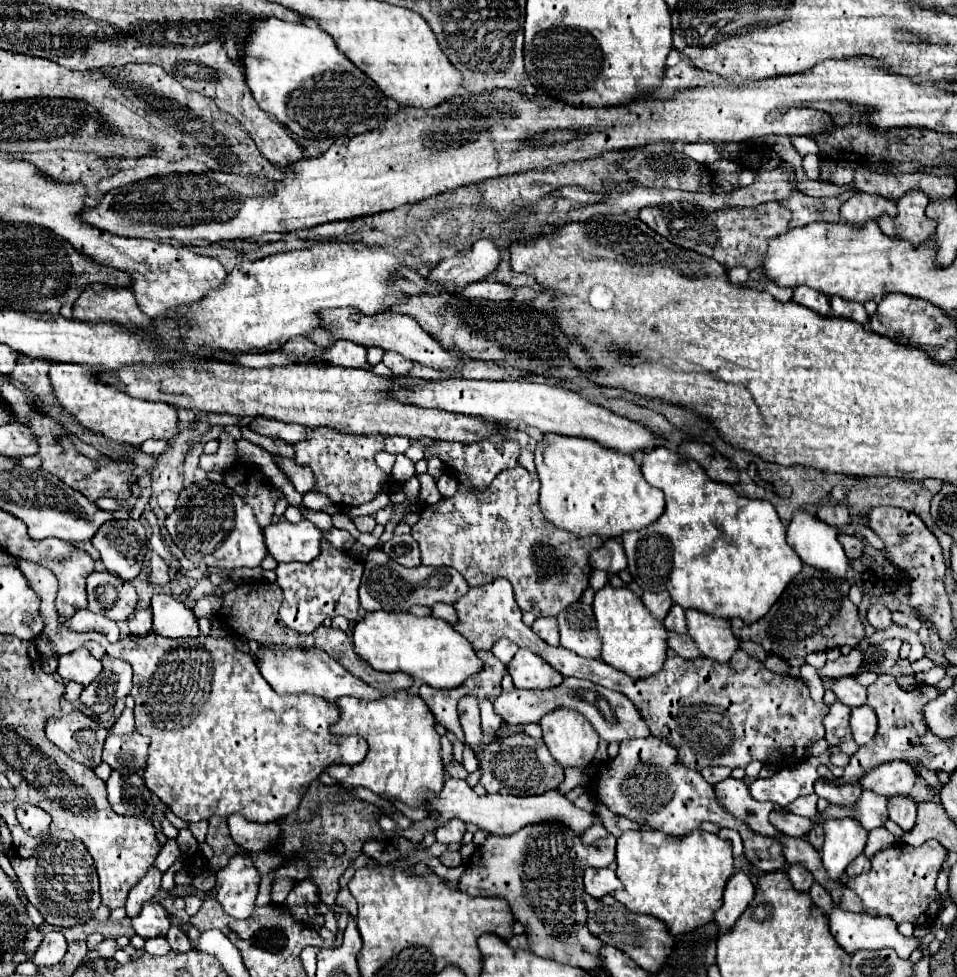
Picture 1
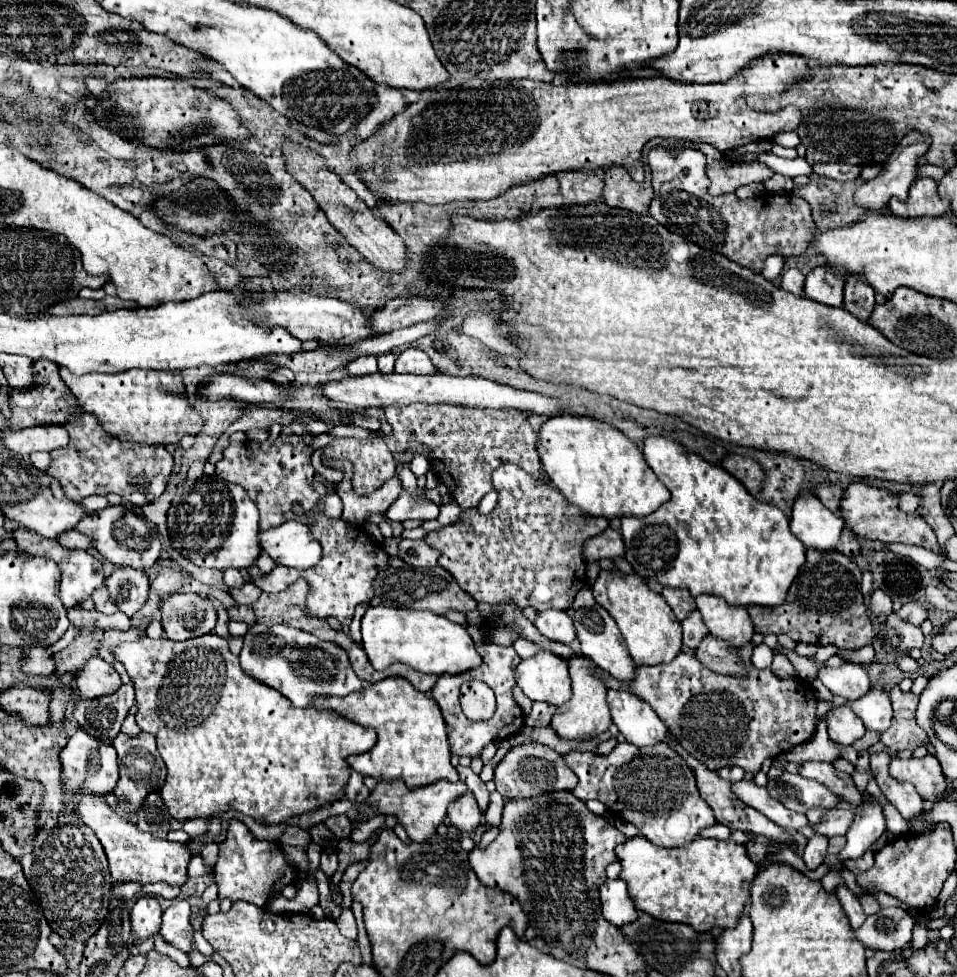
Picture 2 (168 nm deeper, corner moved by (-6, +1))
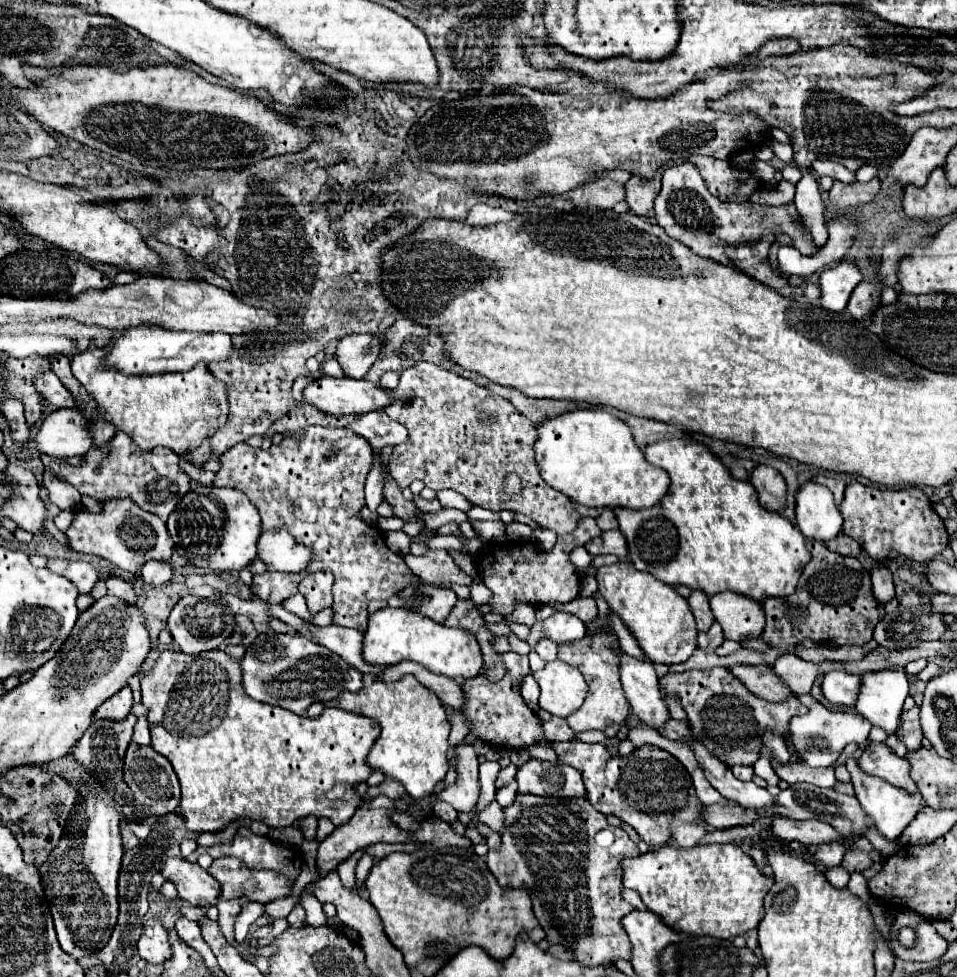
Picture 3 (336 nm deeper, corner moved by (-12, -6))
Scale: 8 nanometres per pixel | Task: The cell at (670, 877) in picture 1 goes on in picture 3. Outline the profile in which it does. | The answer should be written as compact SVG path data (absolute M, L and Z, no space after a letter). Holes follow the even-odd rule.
M704 844L692 848L672 848L662 846L658 850L650 850L636 858L622 860L624 870L624 888L632 888L640 894L642 902L648 910L656 912L664 924L674 928L676 932L686 932L694 936L714 936L714 938L736 938L756 928L764 916L762 900L766 892L772 888L772 876L762 874L754 860L734 844Z

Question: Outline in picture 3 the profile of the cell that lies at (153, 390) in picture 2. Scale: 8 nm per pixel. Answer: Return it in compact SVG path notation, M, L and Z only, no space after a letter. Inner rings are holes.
M90 346L86 352L76 356L76 360L72 360L72 374L98 404L98 416L104 422L110 422L116 430L128 434L142 452L152 452L154 448L164 446L176 454L188 454L190 450L198 448L202 440L210 436L210 432L216 432L226 422L226 388L208 372L206 364L200 364L200 368L192 368L190 372L160 376L124 376L122 372L96 372L96 360L100 360L100 352L100 348Z

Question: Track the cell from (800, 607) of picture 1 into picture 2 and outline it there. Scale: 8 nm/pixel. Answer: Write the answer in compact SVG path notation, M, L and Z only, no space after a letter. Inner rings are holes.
M808 549L806 565L794 579L788 597L778 607L748 607L754 621L756 633L760 635L780 635L786 633L794 641L812 645L836 645L840 649L860 649L868 645L874 637L872 621L868 617L864 597L860 593L862 571L858 565L838 551L820 553L818 549Z

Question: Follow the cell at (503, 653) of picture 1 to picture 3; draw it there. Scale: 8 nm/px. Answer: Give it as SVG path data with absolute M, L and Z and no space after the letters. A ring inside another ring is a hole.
M540 640L540 642L534 646L534 652L538 652L544 662L556 660L556 650L558 650L558 646L552 644L552 640Z

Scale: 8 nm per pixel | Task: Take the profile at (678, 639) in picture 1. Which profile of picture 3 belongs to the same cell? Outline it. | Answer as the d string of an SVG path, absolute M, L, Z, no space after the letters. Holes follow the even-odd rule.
M736 664L728 668L752 694L770 702L782 702L792 692L778 680L770 666L750 666L750 664Z

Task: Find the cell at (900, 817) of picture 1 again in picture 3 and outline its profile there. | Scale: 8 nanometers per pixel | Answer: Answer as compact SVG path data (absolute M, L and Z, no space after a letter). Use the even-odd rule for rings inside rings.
M870 744L858 758L858 764L866 774L878 776L908 794L918 792L916 784L910 778L908 760L896 756L886 744Z

